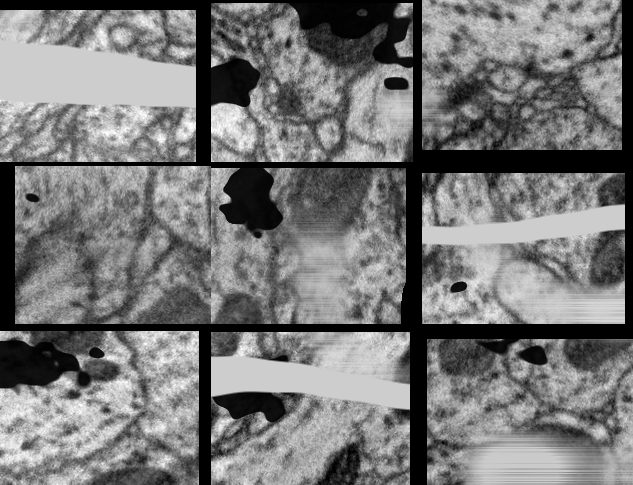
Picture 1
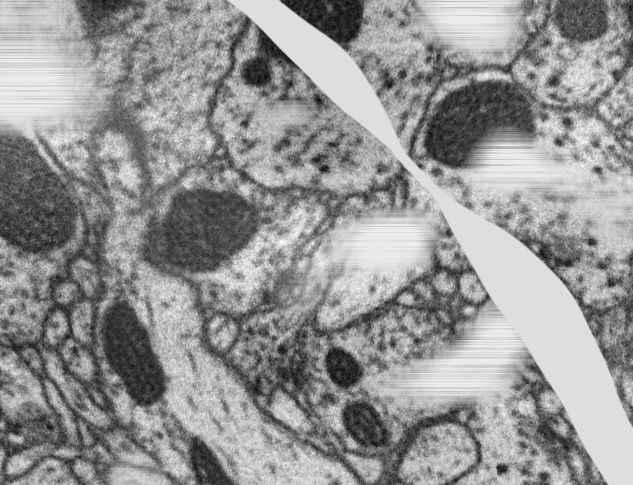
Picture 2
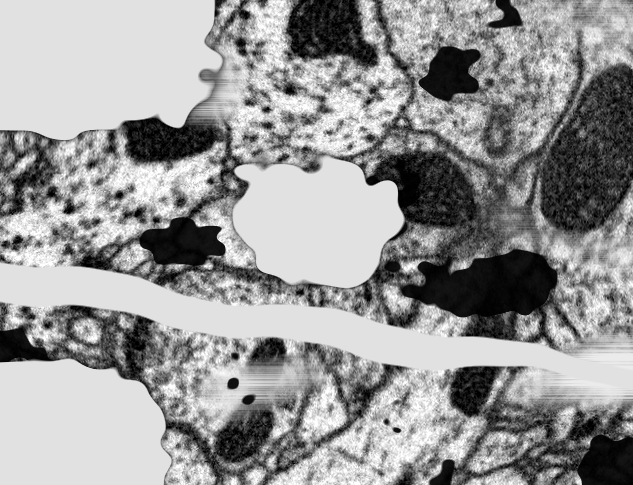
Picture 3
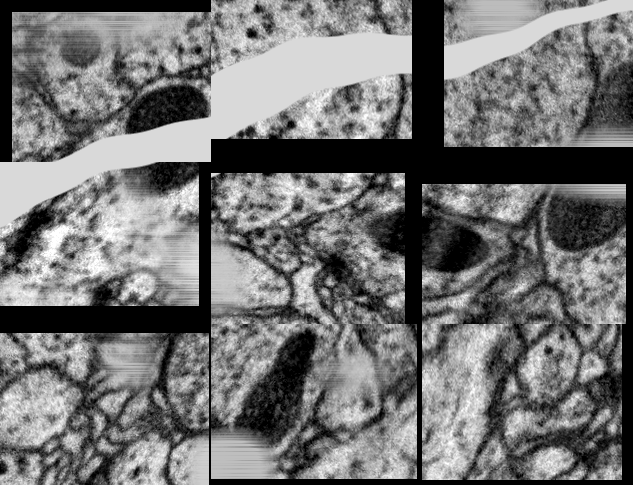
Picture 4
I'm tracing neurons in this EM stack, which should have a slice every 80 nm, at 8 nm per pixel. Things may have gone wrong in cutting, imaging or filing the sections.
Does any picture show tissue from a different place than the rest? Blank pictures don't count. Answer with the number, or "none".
none

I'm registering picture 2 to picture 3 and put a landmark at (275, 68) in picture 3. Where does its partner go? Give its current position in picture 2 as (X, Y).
(371, 53)

